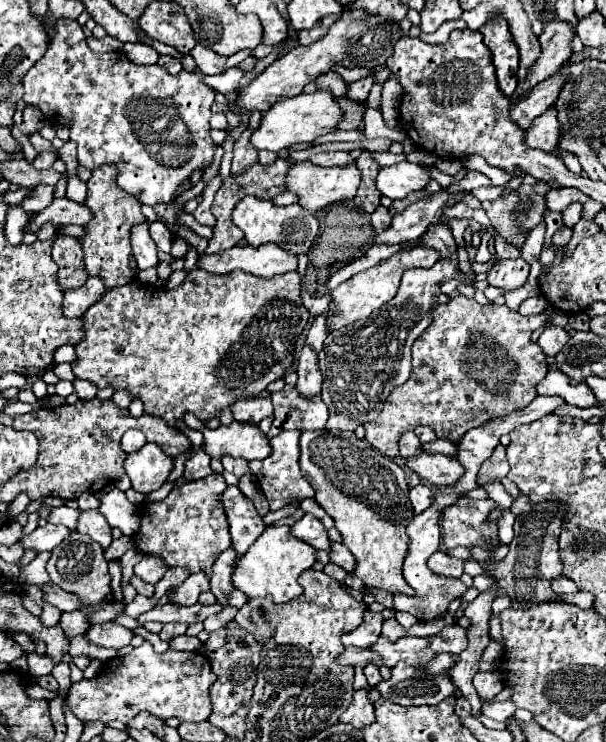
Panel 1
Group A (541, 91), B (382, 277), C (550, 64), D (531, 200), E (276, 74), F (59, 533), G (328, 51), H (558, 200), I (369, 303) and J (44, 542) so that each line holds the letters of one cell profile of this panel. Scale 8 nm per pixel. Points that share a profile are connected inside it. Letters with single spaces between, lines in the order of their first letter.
A
B I
C
D
E G
F J
H

